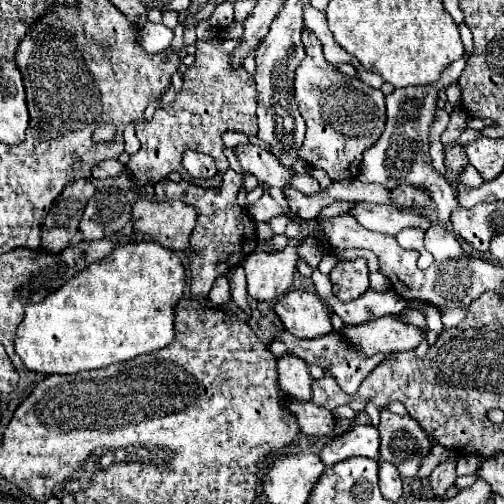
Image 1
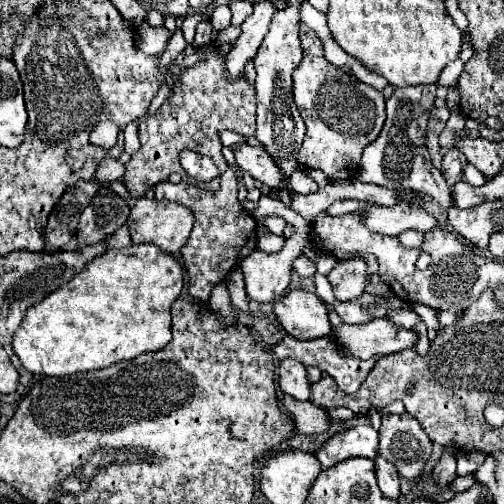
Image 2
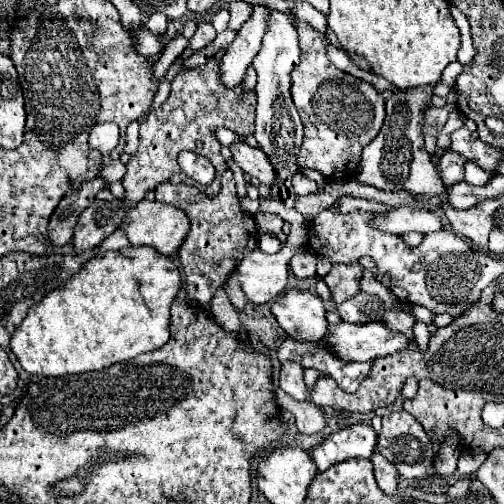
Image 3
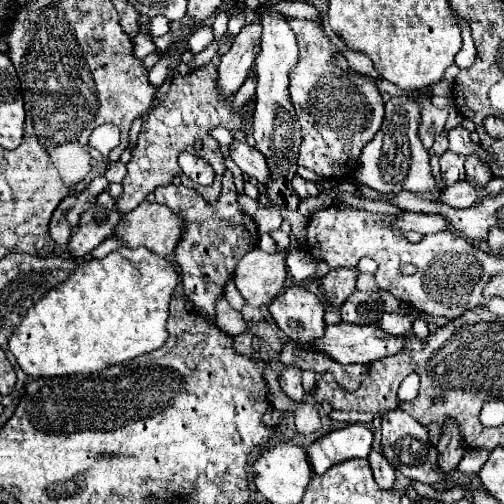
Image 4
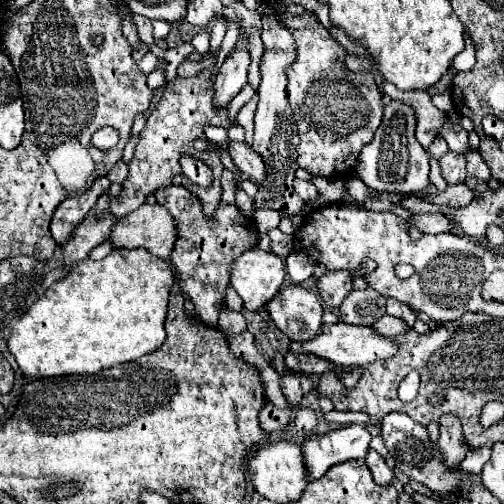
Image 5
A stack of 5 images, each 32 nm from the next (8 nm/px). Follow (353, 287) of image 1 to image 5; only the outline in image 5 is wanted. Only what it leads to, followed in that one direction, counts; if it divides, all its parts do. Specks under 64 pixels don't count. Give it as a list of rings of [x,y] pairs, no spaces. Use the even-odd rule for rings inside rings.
[[[348,270],[326,272],[322,278],[318,278],[318,290],[320,290],[322,302],[330,308],[338,308],[346,300],[346,296],[354,290],[352,282],[354,282],[354,276]]]

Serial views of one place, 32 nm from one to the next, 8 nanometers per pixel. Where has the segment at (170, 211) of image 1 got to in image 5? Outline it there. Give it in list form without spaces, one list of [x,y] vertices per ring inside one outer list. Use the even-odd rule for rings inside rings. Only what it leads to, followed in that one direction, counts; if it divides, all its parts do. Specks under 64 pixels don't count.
[[[146,202],[114,224],[110,240],[116,248],[146,248],[150,254],[170,260],[178,228],[164,206]]]

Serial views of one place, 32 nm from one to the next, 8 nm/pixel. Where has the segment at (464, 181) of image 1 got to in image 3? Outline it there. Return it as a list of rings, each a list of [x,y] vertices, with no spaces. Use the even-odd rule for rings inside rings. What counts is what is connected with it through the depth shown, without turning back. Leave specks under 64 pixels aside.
[[[467,160],[465,163],[464,179],[469,184],[474,184],[474,186],[484,186],[484,184],[490,180],[490,176],[488,176],[484,170],[476,168],[474,162]]]

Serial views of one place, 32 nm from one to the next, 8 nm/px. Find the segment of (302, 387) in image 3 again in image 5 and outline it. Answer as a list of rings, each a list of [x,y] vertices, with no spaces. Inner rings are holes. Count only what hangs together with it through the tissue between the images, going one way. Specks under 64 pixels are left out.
[[[284,372],[280,378],[280,388],[282,394],[288,398],[288,402],[292,406],[298,406],[302,400],[302,388],[300,388],[300,376],[296,376],[296,372]]]

